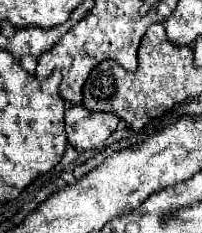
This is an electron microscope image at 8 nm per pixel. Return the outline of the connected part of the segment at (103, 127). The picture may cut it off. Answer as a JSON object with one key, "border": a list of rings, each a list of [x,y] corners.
{"border":[[[70,105],[64,115],[68,143],[76,151],[88,151],[104,143],[116,129],[118,117],[112,113],[92,113],[82,105]]]}

